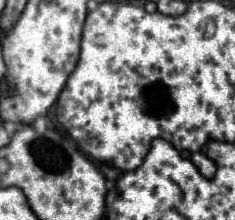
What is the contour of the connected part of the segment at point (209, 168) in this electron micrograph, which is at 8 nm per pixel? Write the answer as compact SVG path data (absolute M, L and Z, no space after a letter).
M197 152L197 154L193 154L191 156L191 162L201 170L201 174L205 176L205 178L213 178L213 174L215 174L215 162L211 160L211 158L207 158L205 154L201 154L201 152Z

